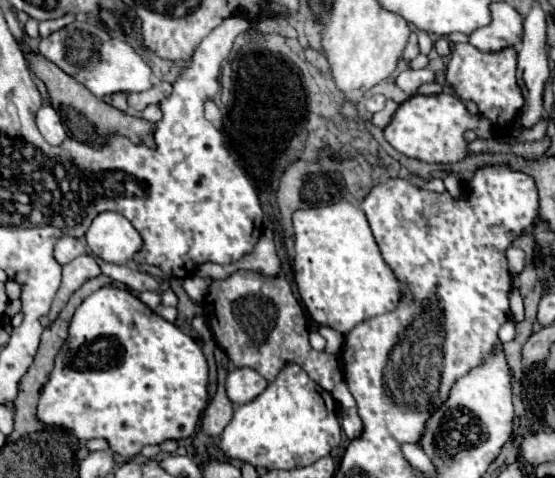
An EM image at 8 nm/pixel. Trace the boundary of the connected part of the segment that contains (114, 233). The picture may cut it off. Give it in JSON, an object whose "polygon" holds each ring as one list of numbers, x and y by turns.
{"polygon":[[100,212,86,232,86,242,92,254,112,264,130,262,142,246,132,222,116,212]]}

